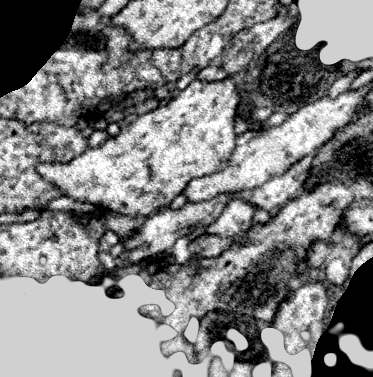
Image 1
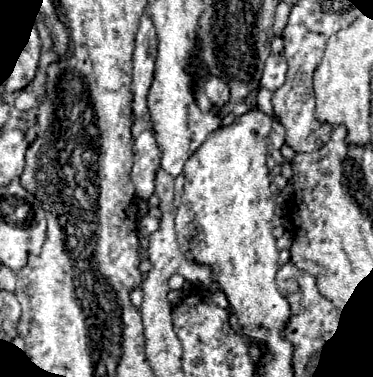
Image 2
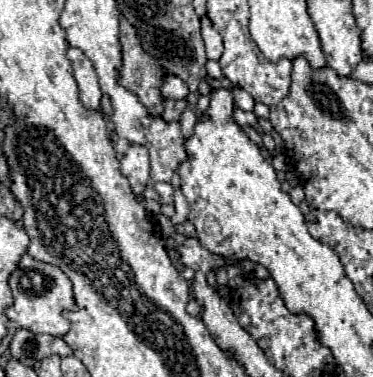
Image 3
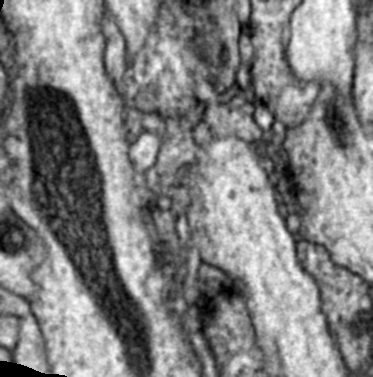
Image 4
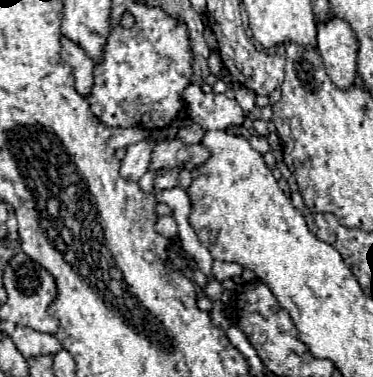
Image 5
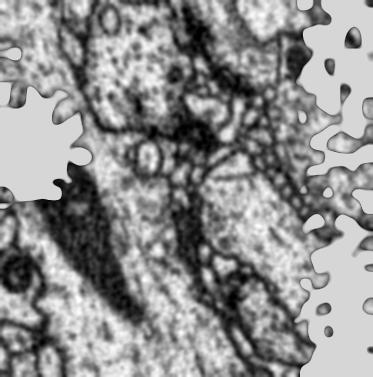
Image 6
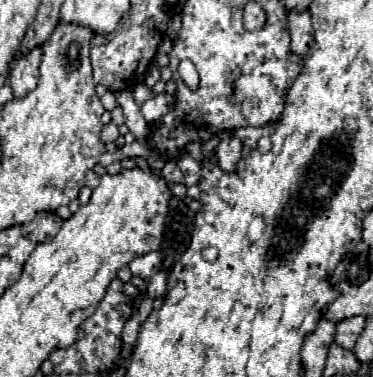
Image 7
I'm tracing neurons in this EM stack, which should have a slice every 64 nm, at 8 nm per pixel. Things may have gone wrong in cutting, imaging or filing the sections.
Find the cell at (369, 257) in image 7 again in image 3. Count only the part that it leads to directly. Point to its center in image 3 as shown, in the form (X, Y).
(42, 292)

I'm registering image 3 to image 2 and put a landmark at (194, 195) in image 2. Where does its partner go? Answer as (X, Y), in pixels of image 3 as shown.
(196, 191)

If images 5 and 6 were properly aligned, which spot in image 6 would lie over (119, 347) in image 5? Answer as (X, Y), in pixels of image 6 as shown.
(115, 351)

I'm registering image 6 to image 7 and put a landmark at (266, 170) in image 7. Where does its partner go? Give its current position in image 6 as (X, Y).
(112, 171)

